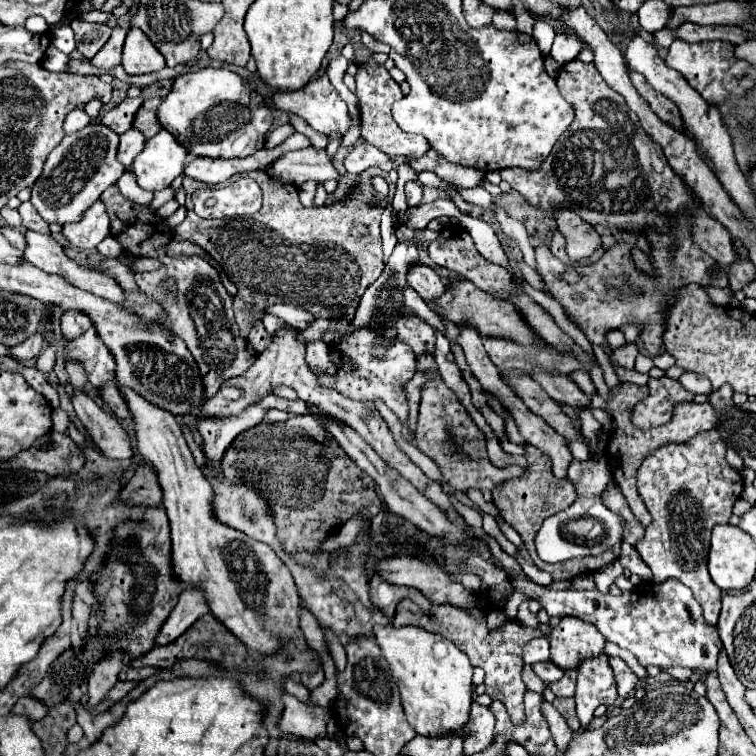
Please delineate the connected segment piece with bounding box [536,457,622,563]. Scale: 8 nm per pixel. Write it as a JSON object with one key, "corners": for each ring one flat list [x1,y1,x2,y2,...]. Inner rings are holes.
{"corners":[[602,457,596,463,592,463,590,459,586,463,580,463,574,459,568,467,568,479,574,483,578,499,566,511,556,513,554,517,548,517,542,523,542,529,536,533,536,551,538,551,538,557,546,563,562,563,570,557,600,555,612,549,616,541,622,541,620,515,612,513,602,501,602,491,612,479,608,459],[588,519,594,519,596,523,586,523]]}

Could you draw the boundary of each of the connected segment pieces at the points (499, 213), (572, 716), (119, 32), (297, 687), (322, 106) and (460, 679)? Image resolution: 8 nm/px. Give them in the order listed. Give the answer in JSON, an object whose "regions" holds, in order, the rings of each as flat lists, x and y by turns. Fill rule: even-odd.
{"regions":[[[502,207,496,209,496,217,498,217,498,221,500,221,500,229,502,229,502,233,504,233,506,237,510,237,512,241,518,243,524,261,526,261,530,267,536,267,536,263,534,263,534,247,532,247,530,241,528,241,528,233,526,233,524,225,522,225,520,221,508,217,508,215,504,213]],[[554,699,552,705,554,705,554,709,556,709,564,719,566,719,566,723,568,723,568,727,570,727,572,731,580,731,580,729,582,729,580,721,576,719,574,699]],[[114,27,112,37,108,39,108,43,100,49,100,53,98,53,98,55,94,57,94,61,90,61,90,63,96,65,96,67,100,67,100,69,112,69,112,67,120,65,120,55,122,55,124,37,126,37,126,29]],[[288,679,288,681,286,681,286,691,288,691,290,695,298,697,298,699,304,701,304,703,310,703,310,701,308,701,308,699,310,699,310,691,308,691,302,683,296,683,296,681]],[[322,73,318,75,314,81,310,81,304,89,300,91,294,91,294,93,272,93,270,95,270,101,274,103,276,109,280,111,288,111,288,113,294,113,302,119,306,119,306,123,318,131,318,133,332,133,332,131,340,131,340,133,346,133,348,127,350,127,350,121,348,121,348,109,346,109,346,103,340,99,338,91,332,87,332,83,328,81,328,75]],[[374,627,376,643,380,645,392,675,400,685,402,705,408,723,416,729,418,735,438,737,438,735,466,735,466,725,470,719,472,703,472,665,468,657,450,641,440,635,428,633,420,627],[436,643,448,647,442,649,440,657,436,655]]]}

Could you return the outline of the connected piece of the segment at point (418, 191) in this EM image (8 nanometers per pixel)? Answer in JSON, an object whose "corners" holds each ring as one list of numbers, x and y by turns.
{"corners":[[416,181,406,183,406,203,408,207,416,207,422,199,422,187]]}

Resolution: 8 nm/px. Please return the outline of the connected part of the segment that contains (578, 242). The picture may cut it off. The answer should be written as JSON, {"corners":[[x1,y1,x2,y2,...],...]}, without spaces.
{"corners":[[554,211,554,219,558,223,558,231,566,237,566,251,572,261,590,257,600,245,600,235,594,227,580,219,574,211]]}

